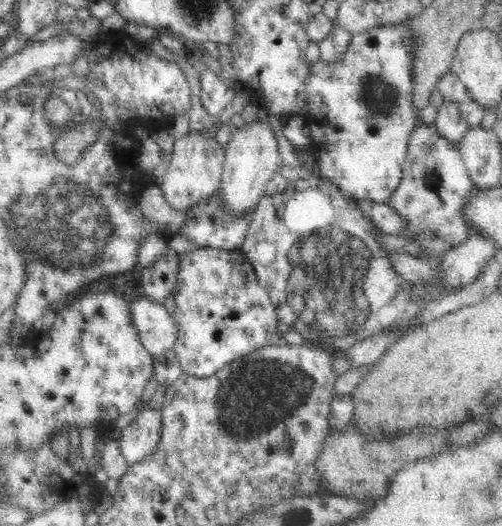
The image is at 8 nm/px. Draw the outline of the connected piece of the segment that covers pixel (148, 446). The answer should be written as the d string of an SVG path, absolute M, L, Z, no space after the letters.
M144 408L132 423L115 433L119 450L130 463L136 463L151 454L159 444L163 423L160 409Z

